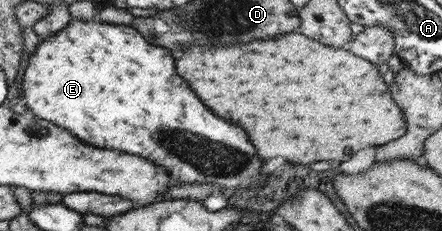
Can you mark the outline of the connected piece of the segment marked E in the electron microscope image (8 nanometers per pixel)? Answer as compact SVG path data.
M71 17L60 32L39 41L27 62L21 82L26 110L36 118L71 132L84 144L142 156L166 168L176 182L218 184L220 190L232 192L262 186L258 168L264 162L254 156L254 148L250 148L244 132L208 112L174 72L174 60L168 49L148 44L130 25Z

